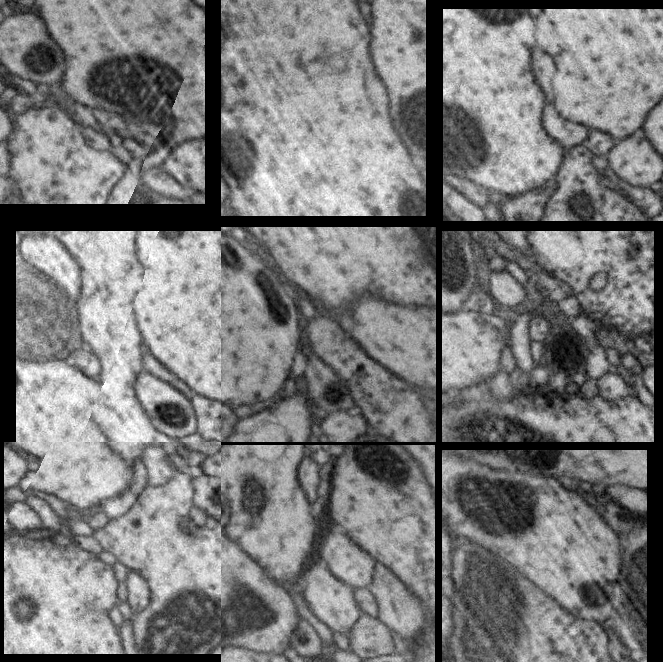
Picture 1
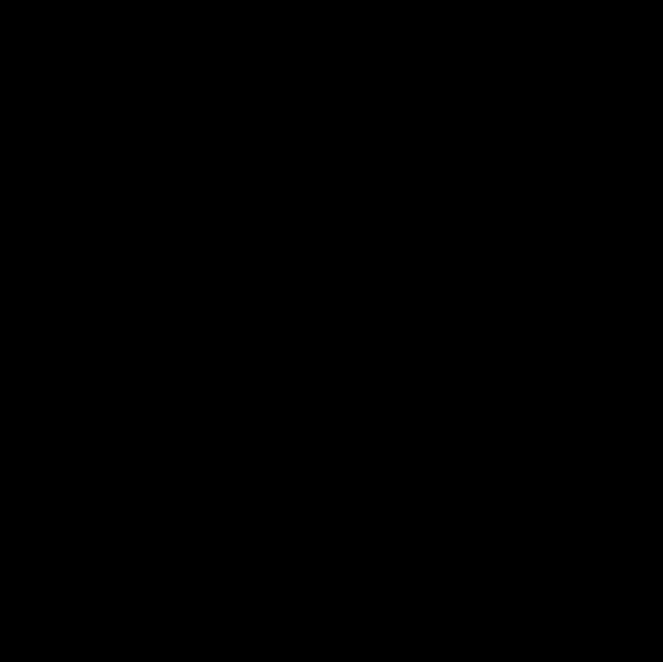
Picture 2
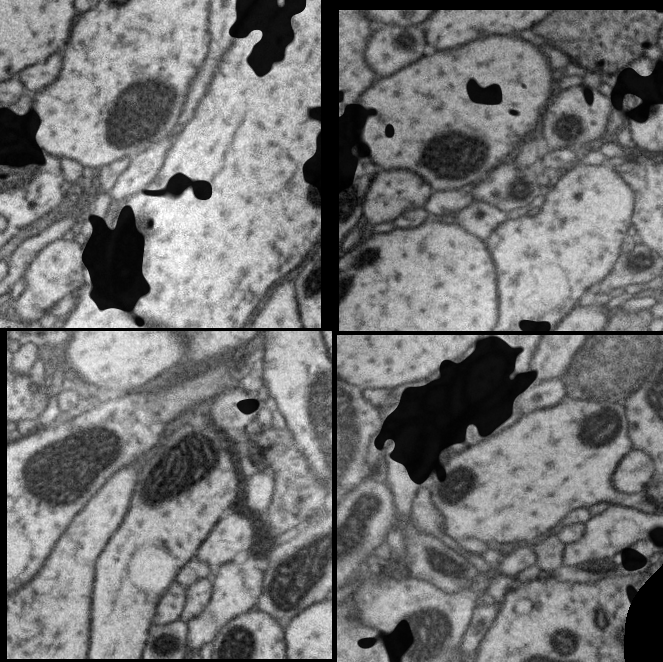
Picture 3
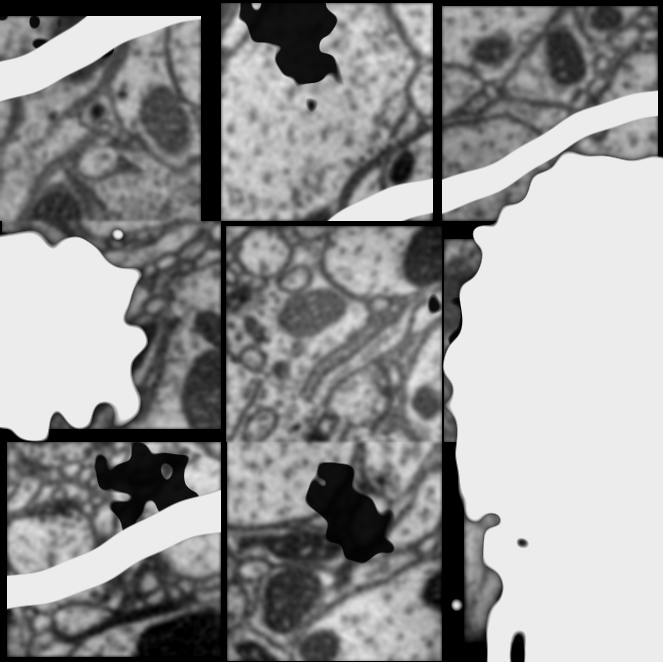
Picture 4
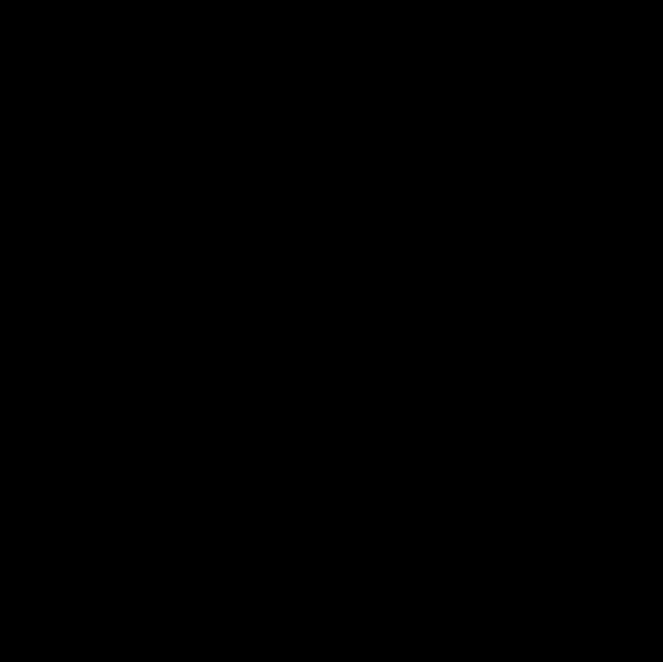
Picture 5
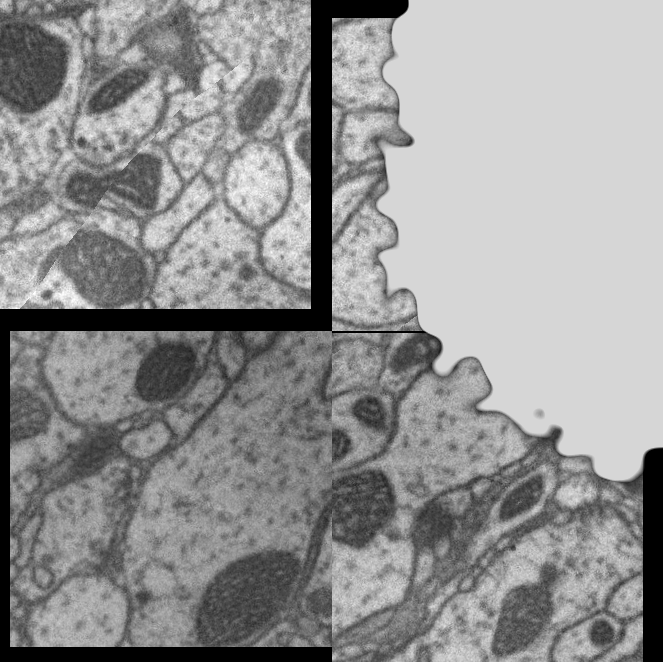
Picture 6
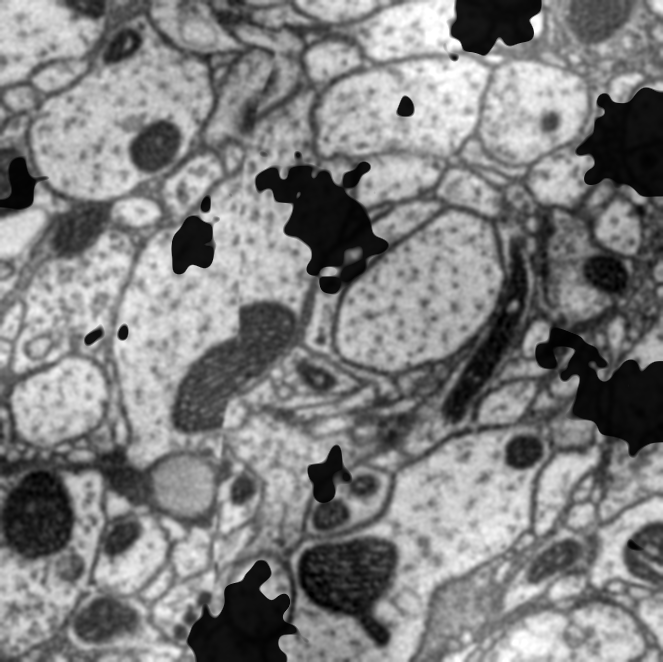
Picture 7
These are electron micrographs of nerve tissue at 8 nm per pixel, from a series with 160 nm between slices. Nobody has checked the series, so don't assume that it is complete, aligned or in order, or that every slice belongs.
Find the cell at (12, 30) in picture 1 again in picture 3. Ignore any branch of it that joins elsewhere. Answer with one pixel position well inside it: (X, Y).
(581, 114)

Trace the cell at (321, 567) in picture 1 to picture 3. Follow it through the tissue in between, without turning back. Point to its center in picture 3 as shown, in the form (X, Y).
(236, 588)

